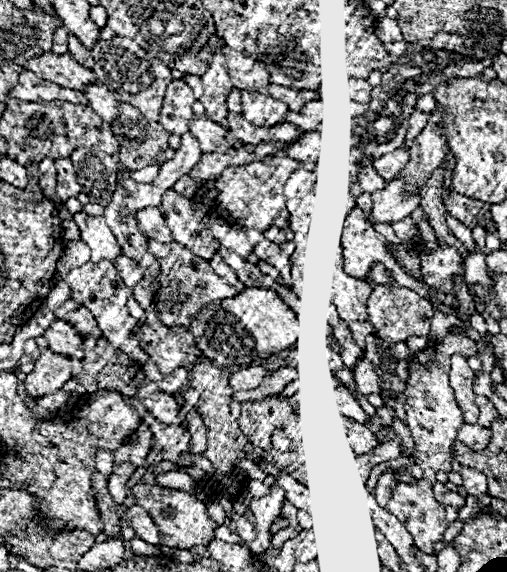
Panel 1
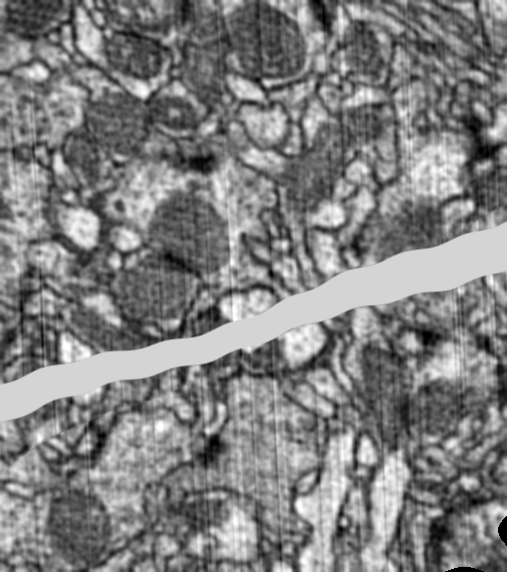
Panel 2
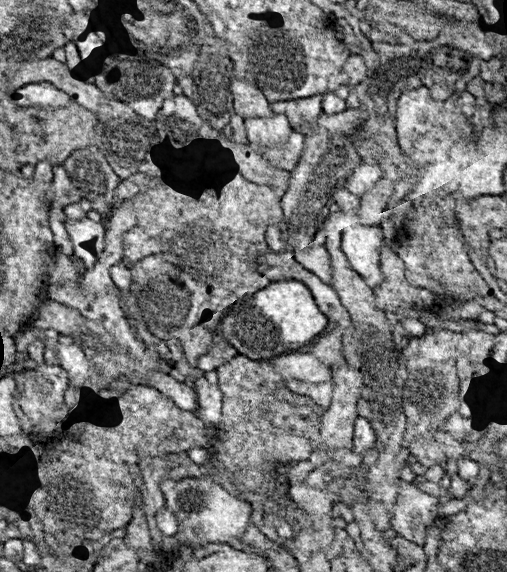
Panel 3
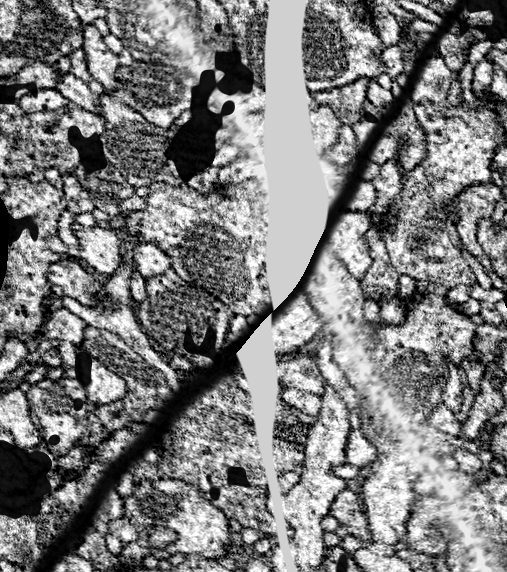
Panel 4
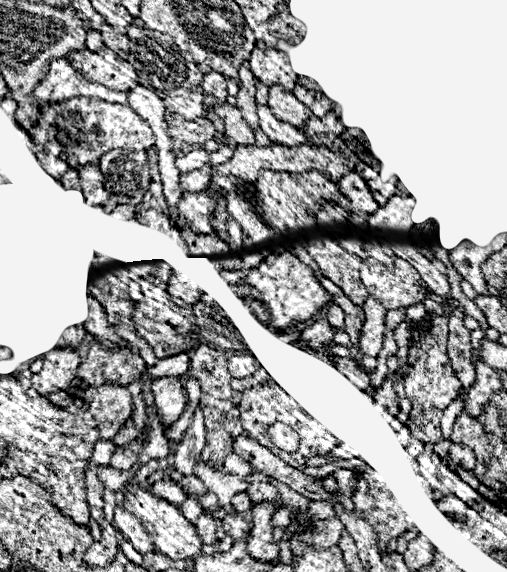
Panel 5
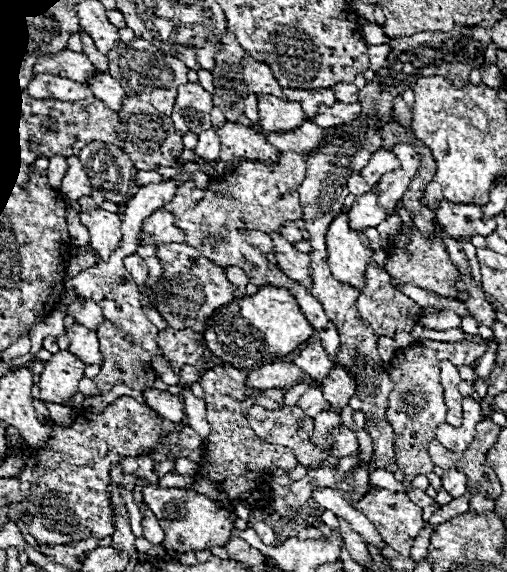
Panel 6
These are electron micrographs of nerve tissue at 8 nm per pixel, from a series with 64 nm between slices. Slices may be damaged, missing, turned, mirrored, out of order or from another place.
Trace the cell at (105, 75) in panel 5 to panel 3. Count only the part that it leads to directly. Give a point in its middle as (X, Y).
(52, 72)

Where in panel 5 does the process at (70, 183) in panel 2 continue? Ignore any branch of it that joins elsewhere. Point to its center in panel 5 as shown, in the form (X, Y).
(93, 186)

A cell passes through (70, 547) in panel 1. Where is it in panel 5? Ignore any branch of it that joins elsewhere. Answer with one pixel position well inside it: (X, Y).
(20, 511)

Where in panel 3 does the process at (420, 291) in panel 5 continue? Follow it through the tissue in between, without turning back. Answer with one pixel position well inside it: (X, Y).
(399, 299)

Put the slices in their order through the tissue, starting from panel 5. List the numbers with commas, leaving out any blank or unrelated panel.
5, 1, 6, 3, 4, 2

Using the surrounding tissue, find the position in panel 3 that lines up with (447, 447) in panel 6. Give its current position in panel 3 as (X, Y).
(462, 437)

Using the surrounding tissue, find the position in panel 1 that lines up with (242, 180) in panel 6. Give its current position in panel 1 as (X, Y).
(222, 181)

